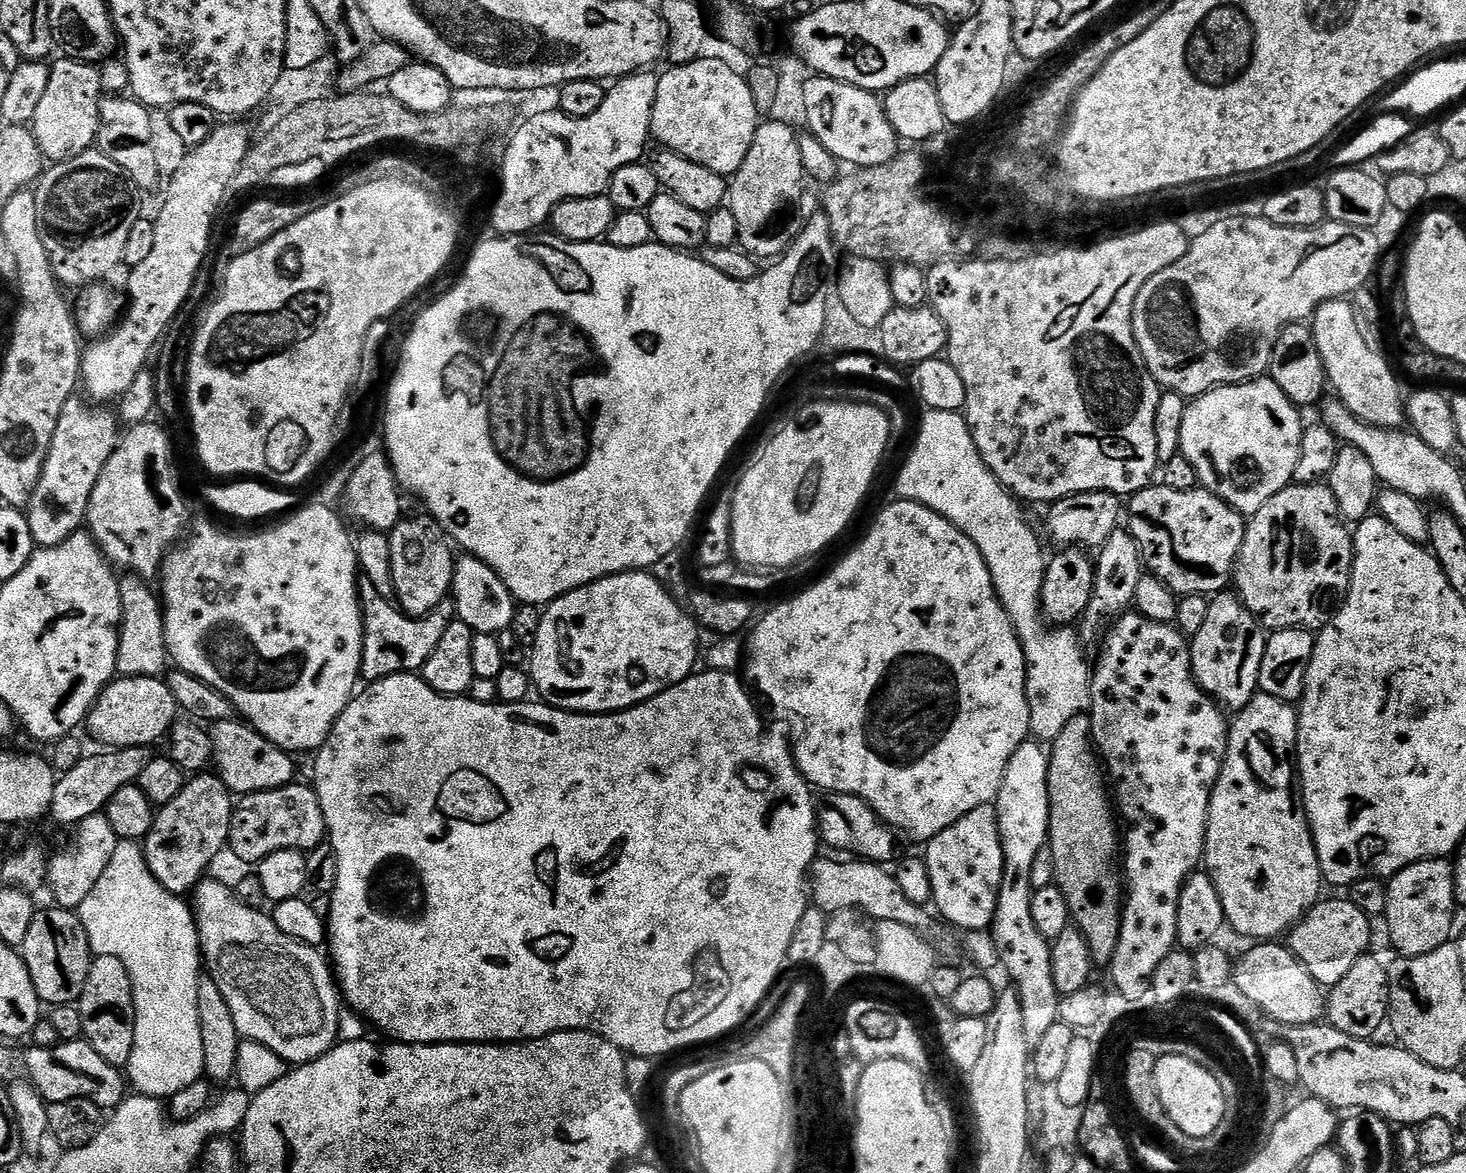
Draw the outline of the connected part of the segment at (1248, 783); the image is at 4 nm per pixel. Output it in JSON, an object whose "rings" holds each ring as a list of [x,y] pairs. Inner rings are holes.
{"rings":[[[1257,691],[1256,697],[1245,708],[1239,709],[1235,716],[1228,730],[1228,749],[1224,755],[1224,765],[1218,774],[1218,782],[1214,786],[1212,797],[1210,798],[1202,864],[1210,879],[1213,880],[1213,886],[1218,892],[1218,898],[1221,899],[1224,919],[1230,927],[1233,927],[1238,934],[1249,936],[1259,942],[1272,942],[1291,932],[1292,927],[1315,906],[1322,896],[1322,893],[1320,893],[1320,884],[1322,885],[1320,863],[1318,862],[1316,847],[1312,841],[1312,831],[1308,825],[1308,815],[1304,812],[1304,798],[1300,791],[1298,779],[1296,743],[1298,742],[1298,722],[1300,717],[1293,705],[1287,704],[1282,698],[1274,698],[1262,691]]]}

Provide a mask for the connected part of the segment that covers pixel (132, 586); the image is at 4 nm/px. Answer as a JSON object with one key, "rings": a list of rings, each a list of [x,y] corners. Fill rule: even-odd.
{"rings":[[[125,575],[120,580],[120,641],[116,671],[120,676],[155,676],[165,675],[170,664],[168,647],[164,644],[164,614],[159,603],[152,604],[152,592],[139,576]]]}

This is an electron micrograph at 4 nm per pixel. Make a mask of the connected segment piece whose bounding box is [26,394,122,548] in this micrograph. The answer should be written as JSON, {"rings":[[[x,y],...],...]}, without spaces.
{"rings":[[[76,394],[62,406],[54,442],[50,442],[38,486],[26,509],[30,534],[34,534],[39,547],[58,546],[85,527],[90,494],[94,494],[94,486],[121,439],[122,424],[111,407],[97,406],[84,398],[79,400]]]}

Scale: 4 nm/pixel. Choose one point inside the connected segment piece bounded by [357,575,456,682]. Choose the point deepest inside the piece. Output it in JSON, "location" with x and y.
{"location":[393,643]}

